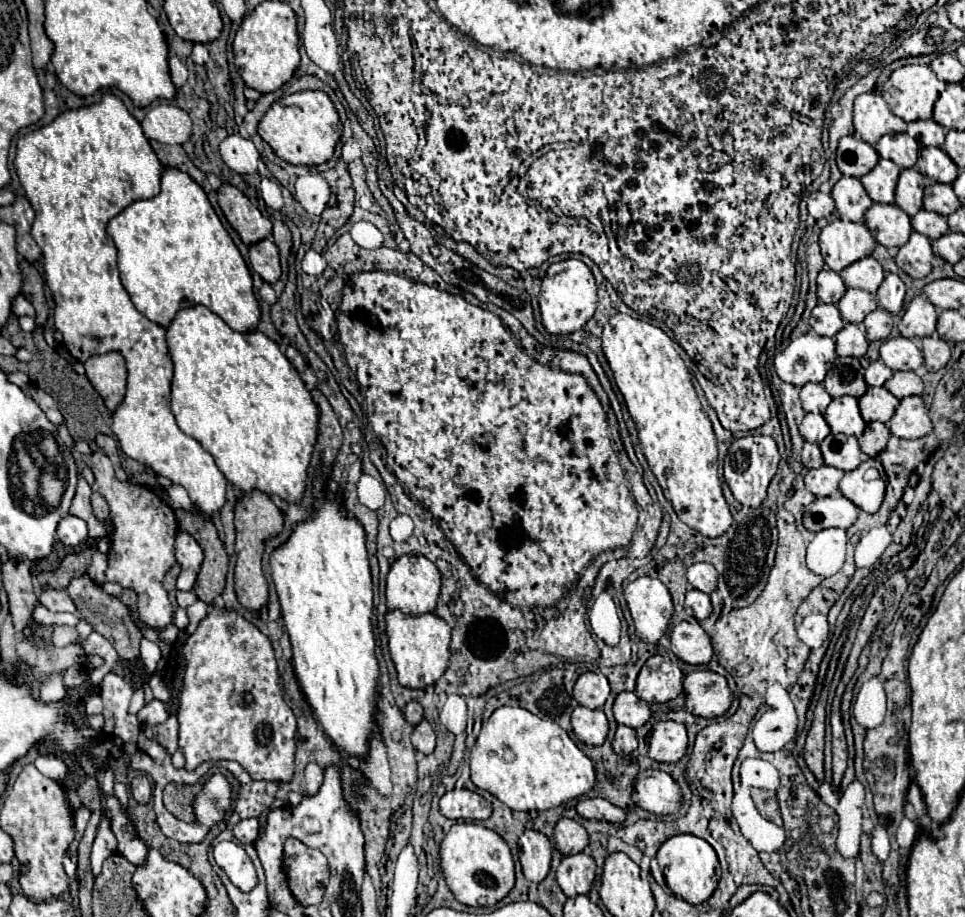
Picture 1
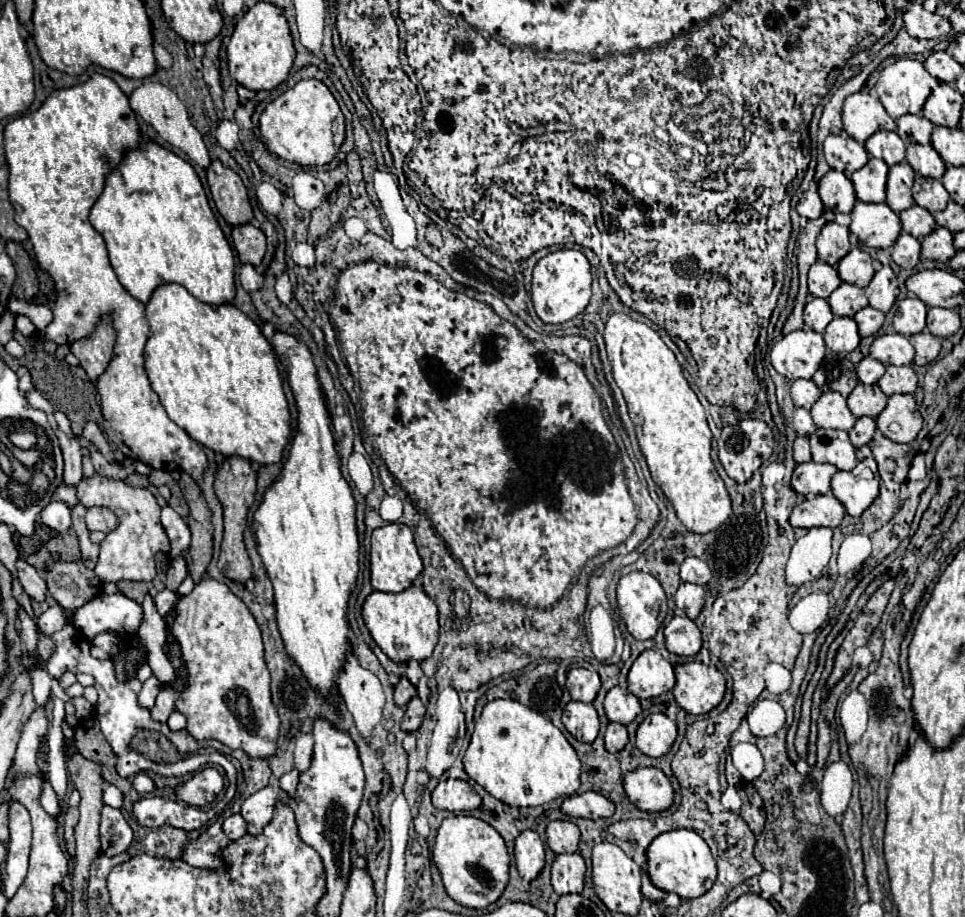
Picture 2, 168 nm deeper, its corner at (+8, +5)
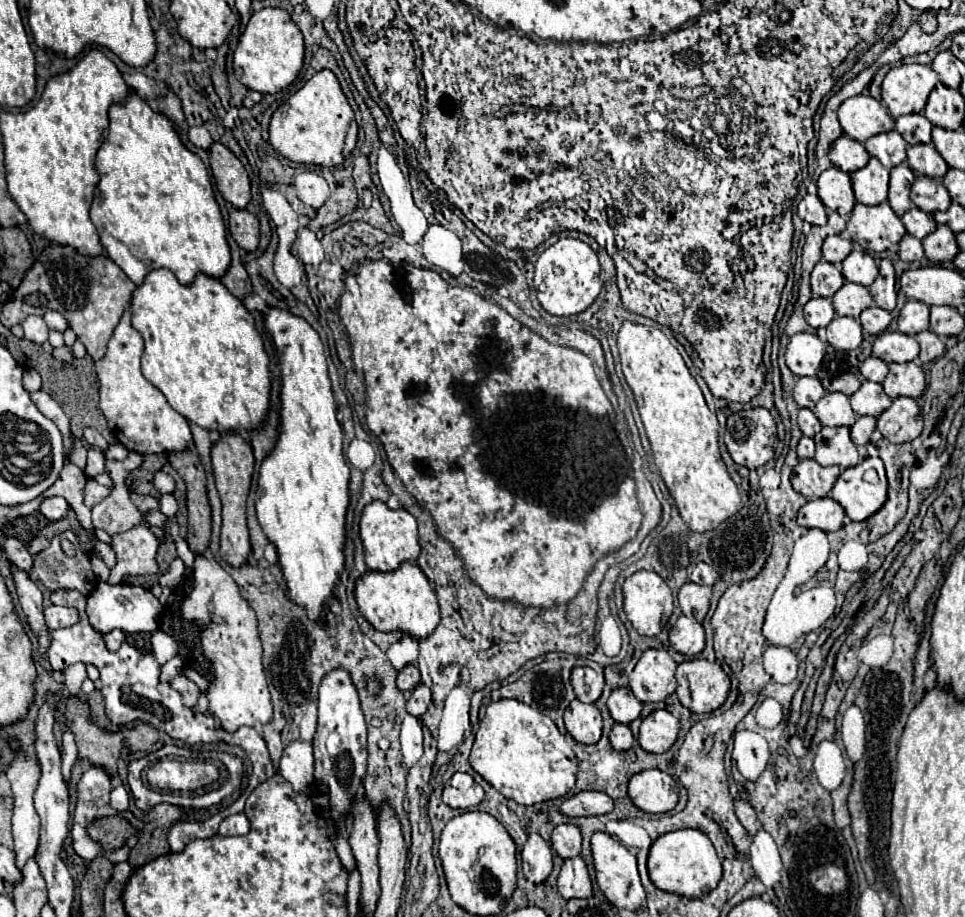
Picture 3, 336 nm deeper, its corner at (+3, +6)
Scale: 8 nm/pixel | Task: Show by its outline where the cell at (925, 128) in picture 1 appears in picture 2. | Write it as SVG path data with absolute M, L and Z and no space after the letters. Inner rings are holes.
M903 115L897 119L897 135L903 141L929 145L931 131L933 131L933 125L923 115Z

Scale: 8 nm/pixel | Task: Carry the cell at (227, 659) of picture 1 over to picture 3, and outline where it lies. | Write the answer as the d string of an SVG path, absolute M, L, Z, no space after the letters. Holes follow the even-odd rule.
M196 556L192 578L194 588L182 602L182 618L202 630L202 654L212 664L214 680L206 690L210 714L226 732L236 732L240 726L268 724L272 720L272 700L262 668L262 642L254 610L238 592L232 576L214 558Z

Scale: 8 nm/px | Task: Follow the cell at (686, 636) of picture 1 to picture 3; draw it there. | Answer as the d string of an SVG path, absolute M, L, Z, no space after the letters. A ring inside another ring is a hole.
M680 616L670 630L670 646L684 654L696 656L704 650L704 628L700 622L688 616Z

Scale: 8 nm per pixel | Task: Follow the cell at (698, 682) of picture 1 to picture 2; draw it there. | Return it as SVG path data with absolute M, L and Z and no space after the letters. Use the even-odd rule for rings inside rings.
M699 661L681 663L675 667L677 683L673 687L675 701L687 713L703 715L717 707L725 695L725 677Z

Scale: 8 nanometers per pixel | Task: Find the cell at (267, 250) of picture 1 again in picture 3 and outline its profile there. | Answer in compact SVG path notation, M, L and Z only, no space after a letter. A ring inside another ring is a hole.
M230 208L230 234L240 248L254 252L260 242L260 224L254 214L248 210Z

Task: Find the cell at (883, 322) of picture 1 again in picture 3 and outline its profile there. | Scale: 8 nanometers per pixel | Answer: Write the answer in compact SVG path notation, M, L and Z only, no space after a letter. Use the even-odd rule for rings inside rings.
M870 306L870 308L866 308L866 310L860 314L862 328L864 328L864 332L870 334L870 336L882 334L882 332L888 328L890 320L892 320L890 312L888 312L888 310L882 310L882 308L878 308L878 306Z

